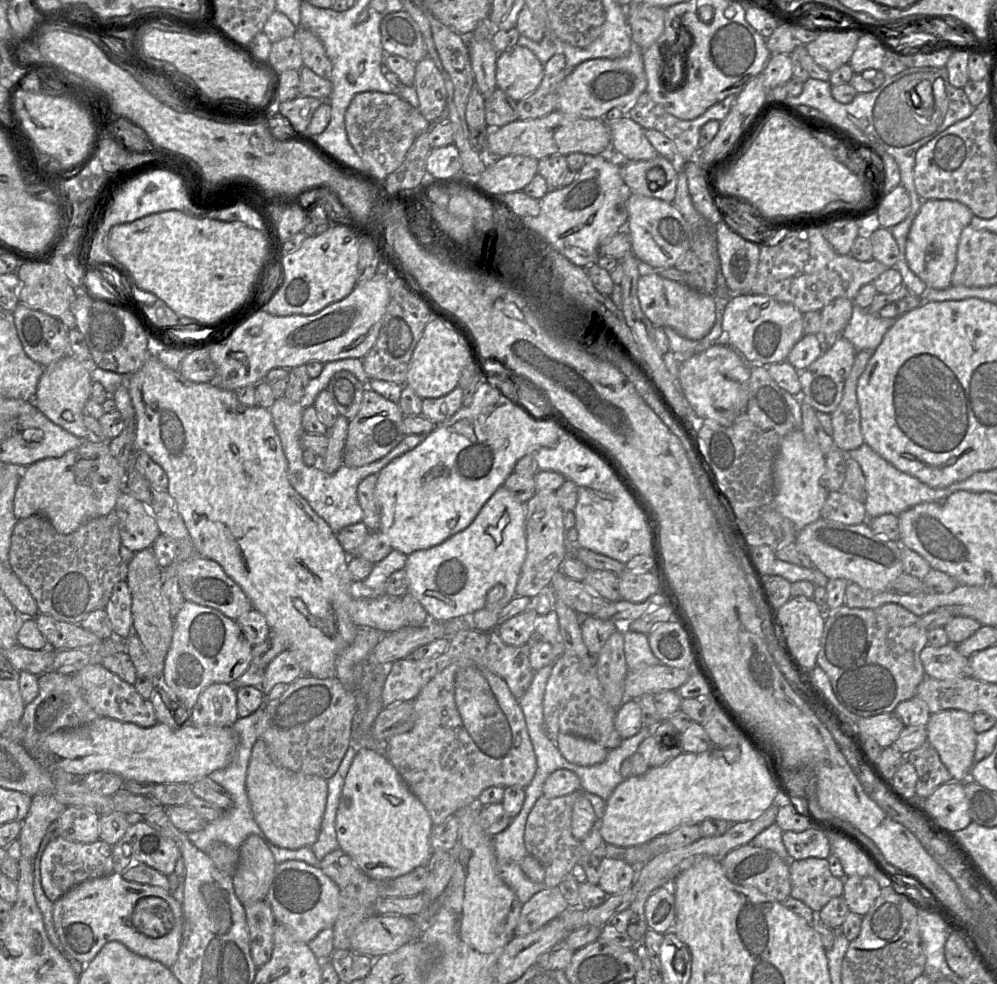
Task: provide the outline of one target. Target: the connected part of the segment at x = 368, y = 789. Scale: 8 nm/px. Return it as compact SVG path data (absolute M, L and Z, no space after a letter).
M361 748L346 775L337 809L335 830L339 848L348 854L355 865L370 879L374 881L394 879L427 864L433 853L430 844L433 825L422 802L409 789L385 754Z

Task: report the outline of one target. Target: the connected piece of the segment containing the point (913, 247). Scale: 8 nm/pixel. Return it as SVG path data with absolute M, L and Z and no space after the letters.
M923 200L908 234L906 261L910 270L927 287L941 290L951 286L960 235L973 216L969 207L958 201Z

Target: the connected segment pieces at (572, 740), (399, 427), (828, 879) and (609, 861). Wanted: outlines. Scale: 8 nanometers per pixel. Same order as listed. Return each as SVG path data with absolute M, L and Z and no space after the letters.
M560 734L554 742L568 762L580 766L601 763L608 754L608 750L597 742L571 734Z
M366 388L359 412L349 420L343 450L343 464L349 467L361 467L387 455L405 437L403 419L404 414L398 404Z
M827 859L790 860L790 896L818 913L832 898L842 896L843 879L833 876Z
M603 857L600 859L598 886L609 895L625 891L633 884L637 870L622 859Z

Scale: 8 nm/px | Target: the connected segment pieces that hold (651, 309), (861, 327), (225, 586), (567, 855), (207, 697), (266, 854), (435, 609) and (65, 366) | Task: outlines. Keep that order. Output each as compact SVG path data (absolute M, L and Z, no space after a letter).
M658 273L640 276L638 299L643 313L655 327L671 327L689 340L701 340L715 324L716 307L713 295L697 292L686 284L664 278Z
M853 303L852 315L842 332L857 351L874 351L895 319L882 318Z
M195 555L179 565L177 574L185 601L215 608L234 621L253 608L251 601L241 587L214 560Z
M574 791L571 794L546 798L540 796L528 814L525 830L524 845L529 855L535 857L544 867L544 884L547 888L557 887L564 877L571 873L582 855L581 842L571 831L571 814L575 800L583 791Z
M215 683L205 688L190 710L194 726L232 726L239 718L236 689L227 683Z
M257 835L248 836L238 852L239 861L232 877L236 896L243 904L265 900L276 867L272 852Z
M504 486L499 487L494 494L488 499L483 505L478 515L475 517L473 522L464 530L452 535L441 544L436 546L421 549L412 552L407 556L404 570L407 577L407 592L413 595L424 607L429 615L431 621L450 621L458 617L469 617L476 611L482 609L486 605L486 595L488 591L496 584L502 584L507 589L507 599L511 601L515 596L516 585L521 573L522 565L527 555L527 544L526 544L526 532L525 532L525 516L526 516L526 503L518 501L512 493L507 490Z
M67 355L44 368L37 385L33 404L54 424L80 439L86 438L85 406L93 384L92 365Z

